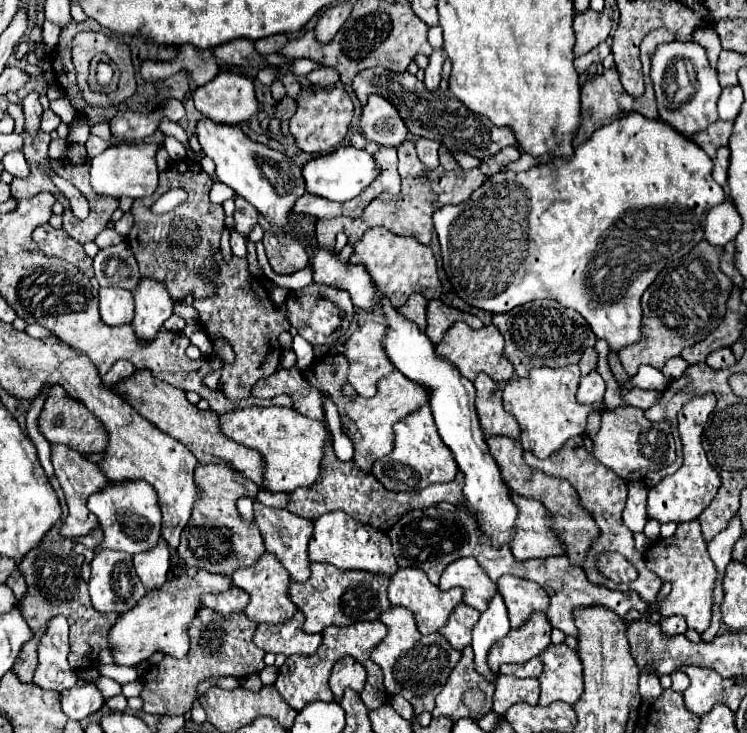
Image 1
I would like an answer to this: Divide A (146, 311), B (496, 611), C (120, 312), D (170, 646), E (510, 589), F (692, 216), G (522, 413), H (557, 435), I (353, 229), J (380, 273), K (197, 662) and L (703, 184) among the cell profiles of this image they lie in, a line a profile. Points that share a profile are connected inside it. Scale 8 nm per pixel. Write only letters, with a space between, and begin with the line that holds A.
A
B
C
D
E
F L
G H
I
J
K

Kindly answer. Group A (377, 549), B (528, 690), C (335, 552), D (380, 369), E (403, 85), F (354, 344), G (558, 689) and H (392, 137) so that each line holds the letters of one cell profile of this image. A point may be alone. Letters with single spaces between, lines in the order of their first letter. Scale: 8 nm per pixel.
A C
B
D F
E
G
H

